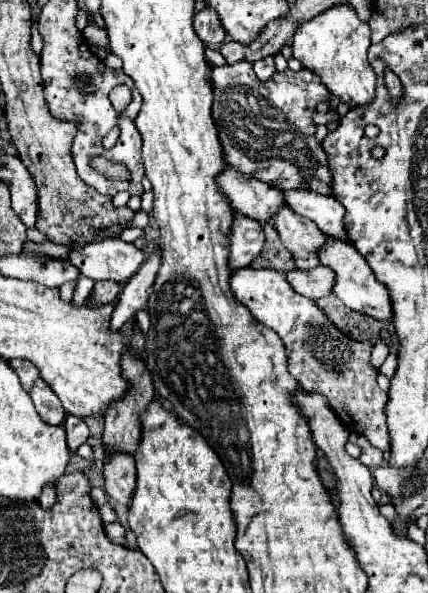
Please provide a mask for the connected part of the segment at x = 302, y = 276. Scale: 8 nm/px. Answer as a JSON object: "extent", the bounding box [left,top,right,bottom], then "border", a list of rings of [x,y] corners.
{"extent":[286,265,334,301],"border":[[[318,265],[316,269],[310,271],[300,271],[300,269],[292,269],[286,273],[286,281],[292,283],[292,289],[312,301],[326,297],[332,293],[332,281],[334,281],[334,273],[332,269]]]}

